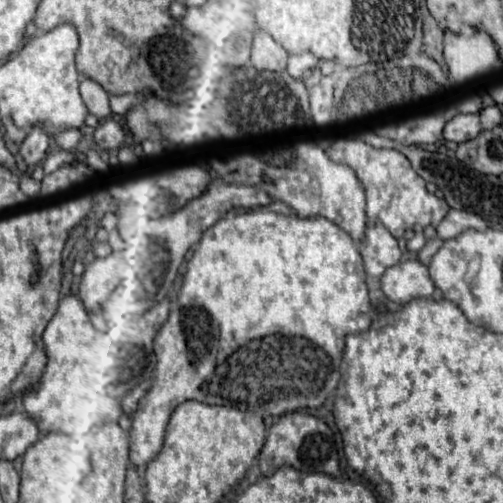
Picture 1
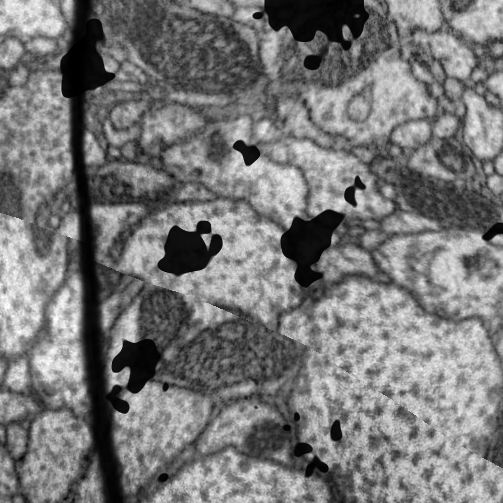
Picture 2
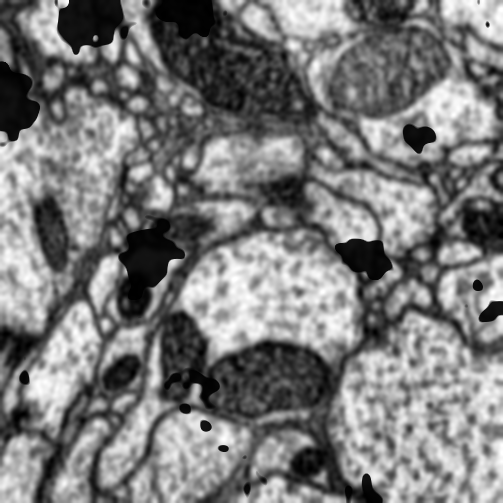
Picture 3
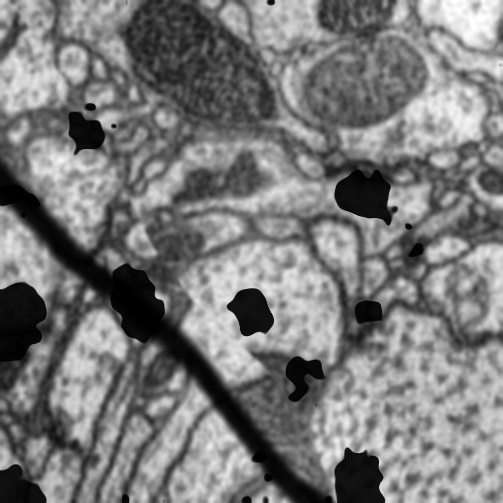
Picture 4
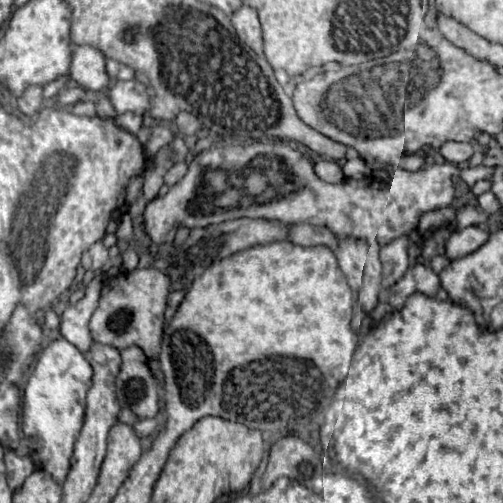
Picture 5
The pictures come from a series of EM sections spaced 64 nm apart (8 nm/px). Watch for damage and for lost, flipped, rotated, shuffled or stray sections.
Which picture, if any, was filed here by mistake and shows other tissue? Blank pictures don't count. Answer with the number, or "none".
none

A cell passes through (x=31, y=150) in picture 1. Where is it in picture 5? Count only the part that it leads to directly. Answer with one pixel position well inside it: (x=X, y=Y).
(x=32, y=99)

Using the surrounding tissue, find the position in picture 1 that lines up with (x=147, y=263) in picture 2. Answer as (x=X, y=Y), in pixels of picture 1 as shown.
(x=210, y=283)

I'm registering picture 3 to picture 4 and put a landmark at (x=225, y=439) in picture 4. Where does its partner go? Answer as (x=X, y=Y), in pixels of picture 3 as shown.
(x=184, y=443)

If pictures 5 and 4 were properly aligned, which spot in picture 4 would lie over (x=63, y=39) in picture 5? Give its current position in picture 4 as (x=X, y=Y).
(x=49, y=32)

